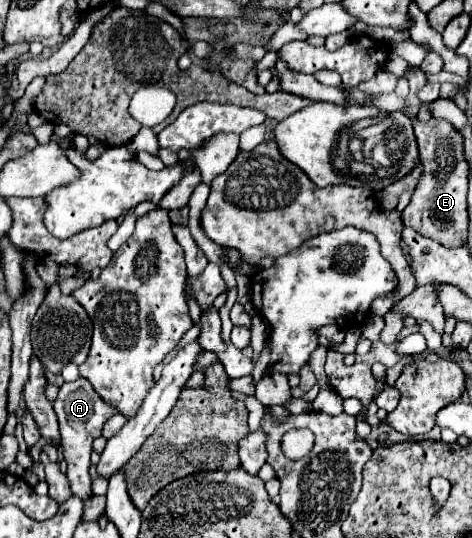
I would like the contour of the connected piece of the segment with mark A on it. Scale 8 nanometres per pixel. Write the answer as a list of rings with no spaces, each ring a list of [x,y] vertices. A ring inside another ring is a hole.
[[[78,379],[74,383],[64,383],[58,391],[58,397],[54,401],[54,411],[58,415],[60,423],[60,435],[62,435],[62,453],[68,463],[68,483],[72,489],[72,495],[80,495],[80,499],[88,501],[92,497],[92,477],[88,473],[90,469],[90,453],[92,453],[92,441],[102,435],[102,425],[116,415],[116,409],[110,407],[100,399],[100,395],[92,389],[92,385],[86,379]]]

